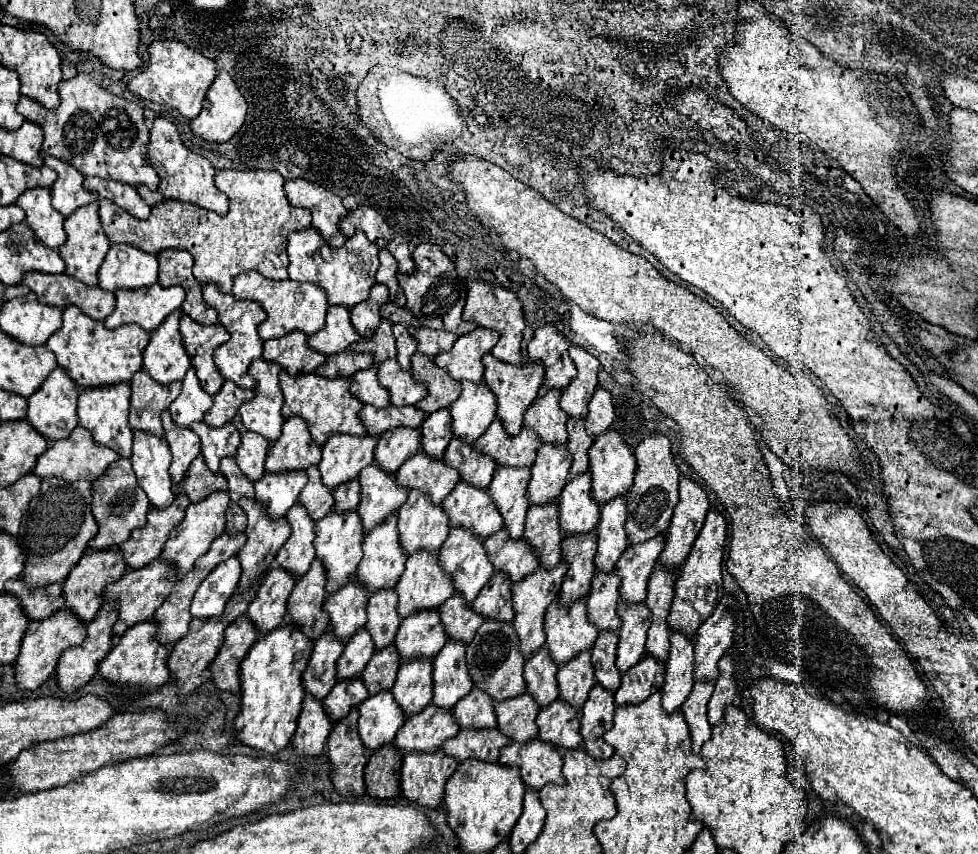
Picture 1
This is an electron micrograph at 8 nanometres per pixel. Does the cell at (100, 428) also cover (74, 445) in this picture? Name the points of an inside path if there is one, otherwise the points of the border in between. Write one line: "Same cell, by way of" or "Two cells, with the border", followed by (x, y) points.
Two cells, with the border (78, 424), (89, 430), (99, 444), (116, 450), (122, 457)

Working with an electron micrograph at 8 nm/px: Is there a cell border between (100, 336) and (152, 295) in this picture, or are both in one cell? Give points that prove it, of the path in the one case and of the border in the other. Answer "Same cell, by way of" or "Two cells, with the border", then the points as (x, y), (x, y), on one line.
Two cells, with the border (104, 321), (105, 326), (110, 329), (117, 329), (118, 327), (124, 325), (139, 325), (142, 329), (146, 330), (146, 333), (150, 333)

